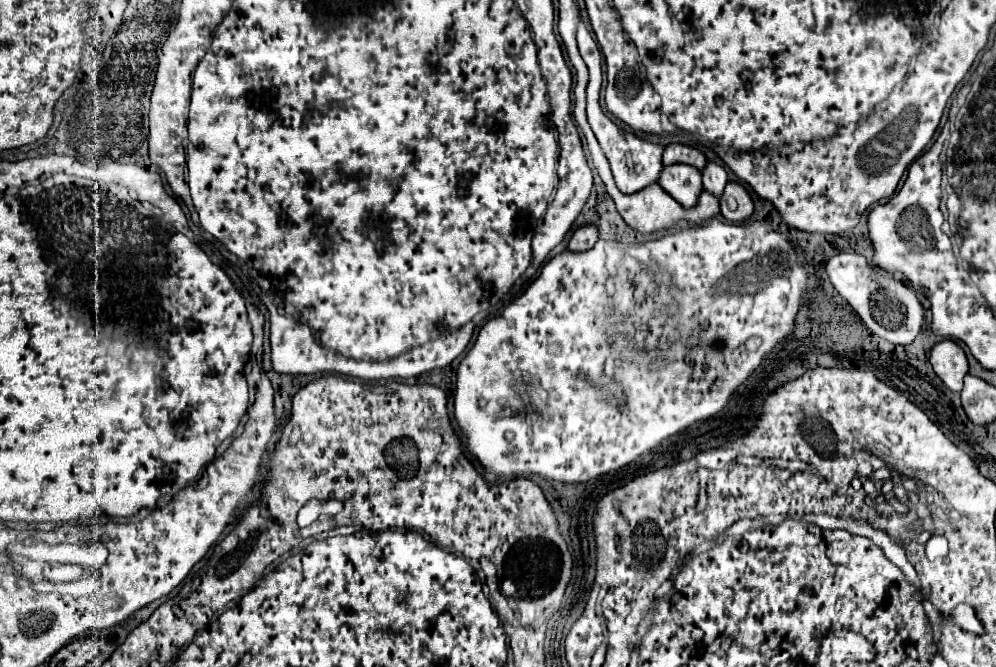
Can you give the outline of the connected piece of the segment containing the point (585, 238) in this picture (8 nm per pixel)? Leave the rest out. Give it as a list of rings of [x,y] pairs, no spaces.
[[[592,224],[590,226],[582,226],[572,234],[572,238],[568,242],[568,248],[572,252],[586,252],[596,244],[596,240],[598,240],[598,230]]]

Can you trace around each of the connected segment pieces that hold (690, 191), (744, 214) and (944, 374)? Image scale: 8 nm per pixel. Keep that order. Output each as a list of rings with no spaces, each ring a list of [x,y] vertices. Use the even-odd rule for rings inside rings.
[[[674,164],[672,168],[664,166],[658,184],[684,208],[694,208],[698,204],[698,196],[702,194],[700,172],[696,172],[696,168],[684,168],[684,164]]]
[[[728,182],[724,196],[720,198],[720,208],[722,208],[722,216],[728,222],[744,222],[754,212],[750,194],[744,190],[744,186],[736,182]]]
[[[942,340],[932,348],[930,364],[936,376],[954,392],[962,390],[962,378],[968,374],[968,360],[966,354],[956,342]]]

